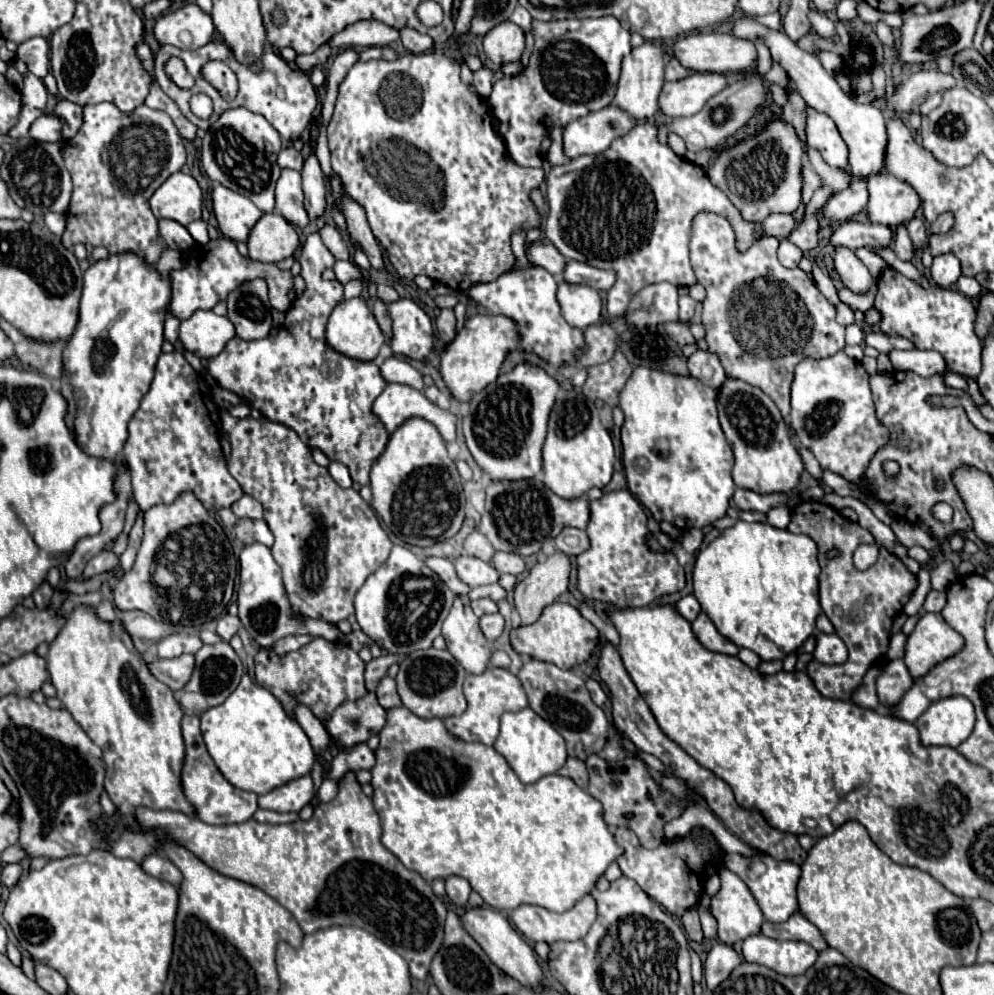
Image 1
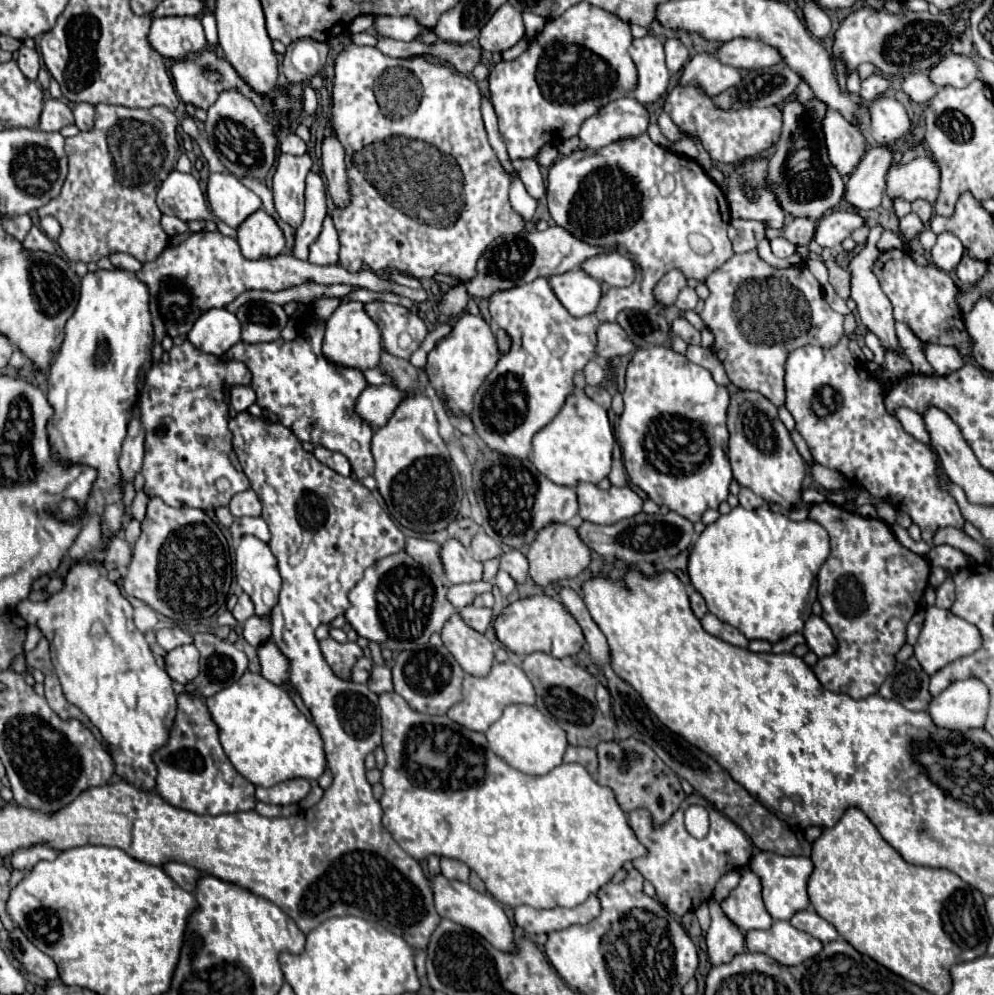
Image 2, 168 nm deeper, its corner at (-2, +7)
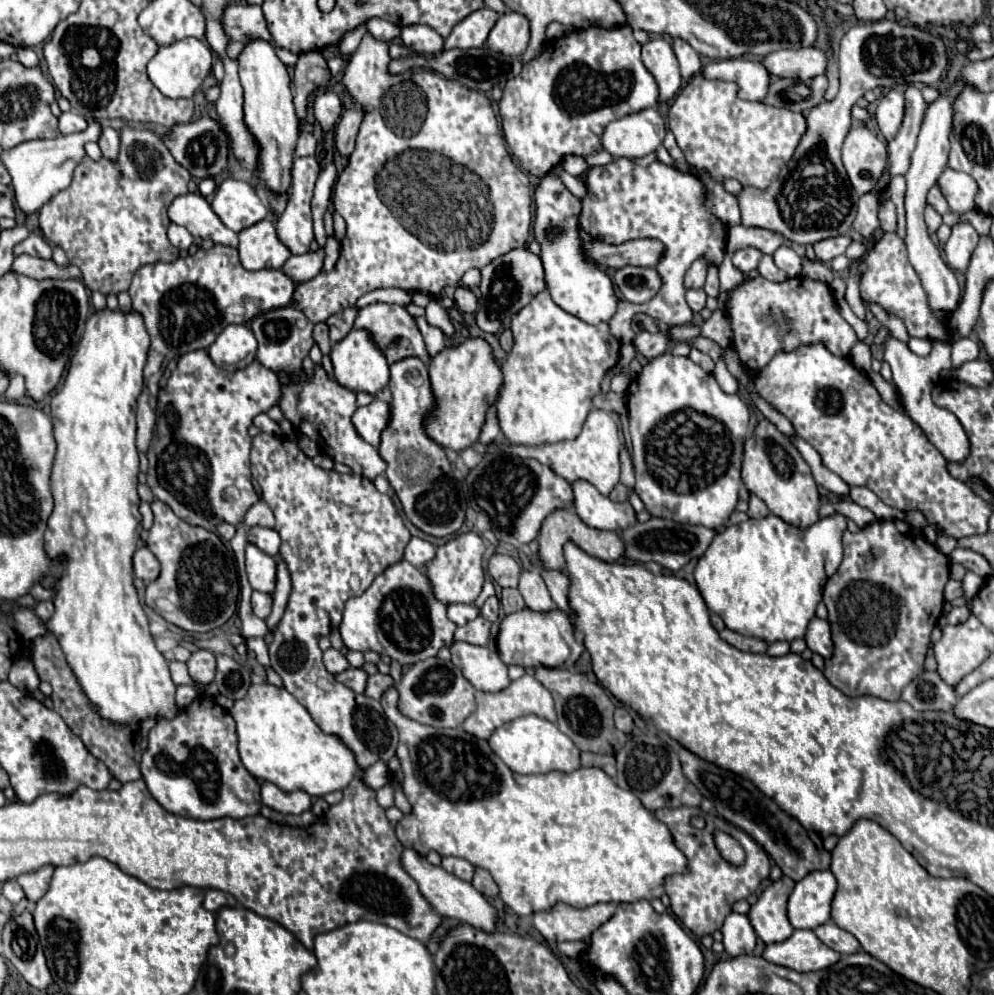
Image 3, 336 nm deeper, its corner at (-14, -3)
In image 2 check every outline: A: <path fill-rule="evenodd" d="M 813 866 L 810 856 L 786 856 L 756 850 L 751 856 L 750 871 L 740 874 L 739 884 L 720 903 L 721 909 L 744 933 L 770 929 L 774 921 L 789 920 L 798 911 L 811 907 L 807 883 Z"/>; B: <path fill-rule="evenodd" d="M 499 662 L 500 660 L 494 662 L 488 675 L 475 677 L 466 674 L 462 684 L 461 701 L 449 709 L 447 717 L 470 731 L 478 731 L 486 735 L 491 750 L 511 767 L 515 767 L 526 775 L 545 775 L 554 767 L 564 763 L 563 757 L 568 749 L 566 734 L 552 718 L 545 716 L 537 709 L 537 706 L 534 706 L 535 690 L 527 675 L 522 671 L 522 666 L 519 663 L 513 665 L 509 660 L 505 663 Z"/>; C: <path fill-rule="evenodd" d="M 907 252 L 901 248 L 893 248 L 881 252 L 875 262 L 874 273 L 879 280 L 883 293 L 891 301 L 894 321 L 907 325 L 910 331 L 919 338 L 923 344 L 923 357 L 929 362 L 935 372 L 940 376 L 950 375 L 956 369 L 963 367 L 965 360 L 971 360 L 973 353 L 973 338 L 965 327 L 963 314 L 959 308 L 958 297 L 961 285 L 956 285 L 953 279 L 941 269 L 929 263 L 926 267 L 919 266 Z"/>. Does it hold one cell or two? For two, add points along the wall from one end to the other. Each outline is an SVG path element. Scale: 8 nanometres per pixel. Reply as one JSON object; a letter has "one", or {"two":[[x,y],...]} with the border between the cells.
{"A":{"two":[[750,871],[759,880],[762,903],[774,920]]},"B":{"two":[[533,705],[523,703],[509,704],[484,734]]},"C":{"two":[[923,345],[928,342],[948,345],[953,347],[965,359]]}}

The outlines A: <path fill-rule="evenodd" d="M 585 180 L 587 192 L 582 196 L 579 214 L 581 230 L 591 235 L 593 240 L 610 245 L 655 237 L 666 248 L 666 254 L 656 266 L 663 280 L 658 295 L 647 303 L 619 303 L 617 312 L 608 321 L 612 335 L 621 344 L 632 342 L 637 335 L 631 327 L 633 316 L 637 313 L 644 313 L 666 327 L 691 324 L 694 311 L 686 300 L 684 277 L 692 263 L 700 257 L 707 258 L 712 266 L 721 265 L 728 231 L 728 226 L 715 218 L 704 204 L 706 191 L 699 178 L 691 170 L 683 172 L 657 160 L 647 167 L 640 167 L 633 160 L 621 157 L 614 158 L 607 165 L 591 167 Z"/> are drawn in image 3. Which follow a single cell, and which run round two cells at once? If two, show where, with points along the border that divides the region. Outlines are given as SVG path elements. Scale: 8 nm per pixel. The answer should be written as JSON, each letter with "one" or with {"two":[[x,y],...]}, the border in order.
{"A":"one"}

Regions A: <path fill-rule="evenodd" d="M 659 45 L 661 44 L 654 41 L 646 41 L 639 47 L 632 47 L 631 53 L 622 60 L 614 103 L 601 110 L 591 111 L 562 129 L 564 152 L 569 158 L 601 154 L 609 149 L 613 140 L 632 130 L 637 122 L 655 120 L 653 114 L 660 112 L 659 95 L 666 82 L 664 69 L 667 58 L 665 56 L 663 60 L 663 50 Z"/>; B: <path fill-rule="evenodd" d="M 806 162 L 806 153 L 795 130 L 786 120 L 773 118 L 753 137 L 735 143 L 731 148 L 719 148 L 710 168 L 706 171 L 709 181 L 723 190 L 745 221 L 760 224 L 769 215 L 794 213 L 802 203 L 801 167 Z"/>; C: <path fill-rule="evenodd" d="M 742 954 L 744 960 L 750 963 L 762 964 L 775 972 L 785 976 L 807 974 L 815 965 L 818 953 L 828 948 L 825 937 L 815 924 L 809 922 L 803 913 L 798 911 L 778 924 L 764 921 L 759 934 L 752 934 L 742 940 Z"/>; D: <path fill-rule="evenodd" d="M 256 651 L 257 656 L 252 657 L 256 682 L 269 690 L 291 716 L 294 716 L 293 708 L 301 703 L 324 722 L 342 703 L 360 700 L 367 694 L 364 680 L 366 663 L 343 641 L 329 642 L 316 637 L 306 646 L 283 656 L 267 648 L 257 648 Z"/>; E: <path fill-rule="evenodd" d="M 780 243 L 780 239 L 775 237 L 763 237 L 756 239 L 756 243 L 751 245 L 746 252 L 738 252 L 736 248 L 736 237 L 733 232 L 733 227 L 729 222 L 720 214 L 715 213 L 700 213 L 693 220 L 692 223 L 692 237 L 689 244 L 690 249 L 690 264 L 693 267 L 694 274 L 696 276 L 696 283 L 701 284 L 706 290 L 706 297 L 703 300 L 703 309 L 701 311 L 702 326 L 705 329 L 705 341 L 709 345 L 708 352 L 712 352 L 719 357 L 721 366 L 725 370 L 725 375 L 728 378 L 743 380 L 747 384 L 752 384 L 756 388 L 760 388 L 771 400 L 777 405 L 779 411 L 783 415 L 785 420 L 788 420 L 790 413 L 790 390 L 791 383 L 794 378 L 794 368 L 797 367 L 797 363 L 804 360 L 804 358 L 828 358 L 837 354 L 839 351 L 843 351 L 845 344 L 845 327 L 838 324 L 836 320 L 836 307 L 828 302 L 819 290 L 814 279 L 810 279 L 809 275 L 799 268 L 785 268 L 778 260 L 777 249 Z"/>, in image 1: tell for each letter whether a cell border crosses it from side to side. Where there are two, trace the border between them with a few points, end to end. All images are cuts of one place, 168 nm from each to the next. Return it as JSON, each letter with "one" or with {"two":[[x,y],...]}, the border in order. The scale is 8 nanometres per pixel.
{"A":{"two":[[613,103],[616,103],[637,121]]},"B":"one","C":{"two":[[759,933],[775,939],[805,941],[818,952]]},"D":"one","E":"one"}

